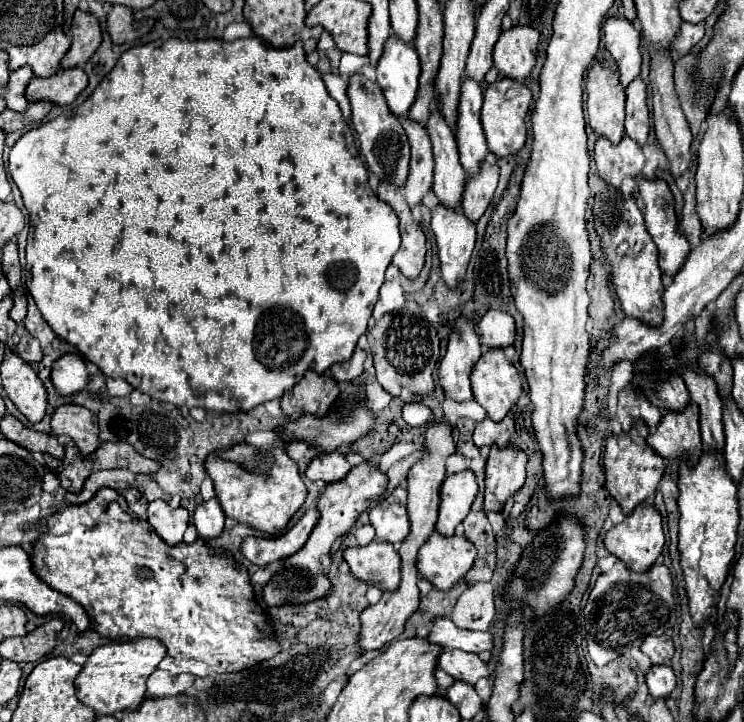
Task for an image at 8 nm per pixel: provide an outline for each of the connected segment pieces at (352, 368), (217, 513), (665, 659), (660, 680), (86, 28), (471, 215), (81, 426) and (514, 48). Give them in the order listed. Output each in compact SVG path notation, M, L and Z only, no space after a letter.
M355 348L351 360L331 366L333 378L337 382L351 382L351 380L355 380L357 376L363 374L363 362L365 362L365 358L367 358L367 354L361 348Z
M217 498L199 504L193 514L193 526L197 528L197 534L203 540L219 536L223 532L223 522L225 522L225 514Z
M647 636L643 640L641 652L649 656L651 664L669 664L673 658L673 640L669 636Z
M651 666L649 672L645 674L645 682L653 698L665 698L675 688L675 674L671 666Z
M77 10L71 24L71 48L63 56L61 68L83 66L99 48L99 44L101 44L99 20L89 12Z
M489 162L483 164L483 170L479 176L475 174L475 178L467 178L461 208L469 220L477 222L483 216L497 188L497 180L499 180L499 166Z
M63 404L53 412L51 430L55 436L67 434L81 450L81 454L91 454L99 448L99 426L91 410L77 404Z
M513 26L503 30L493 48L493 66L501 76L523 80L531 74L537 58L539 32L531 26Z

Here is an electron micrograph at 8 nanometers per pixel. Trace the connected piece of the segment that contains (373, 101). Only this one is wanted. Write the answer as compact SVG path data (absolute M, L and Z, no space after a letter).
M351 74L347 84L347 98L351 104L353 128L359 134L361 154L365 156L367 166L379 176L379 180L405 186L405 180L409 174L409 142L403 132L403 126L387 108L387 102L383 98L379 84L367 80L363 74Z

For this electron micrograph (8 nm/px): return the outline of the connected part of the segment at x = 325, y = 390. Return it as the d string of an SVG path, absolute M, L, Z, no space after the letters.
M307 372L303 380L287 390L281 398L281 410L283 414L291 416L295 412L299 414L313 414L323 416L339 396L337 382L331 376L323 376L317 372Z

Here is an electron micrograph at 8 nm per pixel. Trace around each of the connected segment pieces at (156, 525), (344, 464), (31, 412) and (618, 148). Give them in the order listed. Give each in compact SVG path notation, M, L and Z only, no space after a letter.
M153 500L149 502L149 524L157 532L161 540L175 546L183 540L183 534L187 530L189 514L183 506L171 508L165 500Z
M331 452L331 454L321 454L311 460L311 464L305 470L305 476L313 482L323 480L325 484L341 480L347 472L351 470L351 464L345 460L341 452Z
M13 352L5 354L1 364L3 388L17 410L31 422L39 422L47 410L47 390L37 378L37 372Z
M599 136L593 152L599 176L615 188L621 186L621 180L625 176L639 176L645 166L641 146L627 136L619 144L611 144L607 138Z

